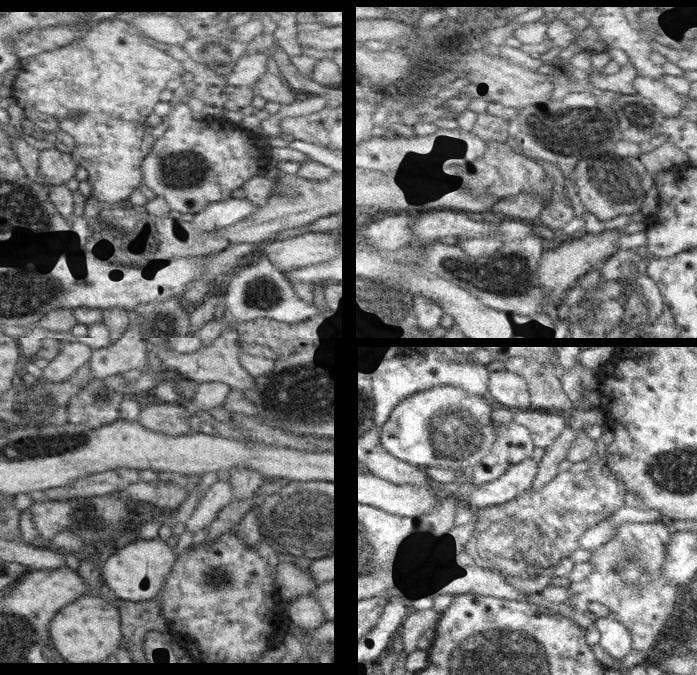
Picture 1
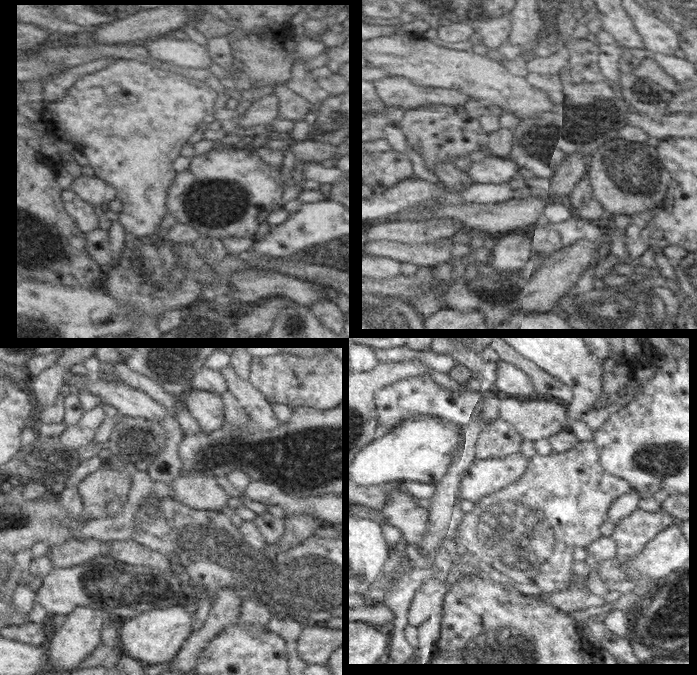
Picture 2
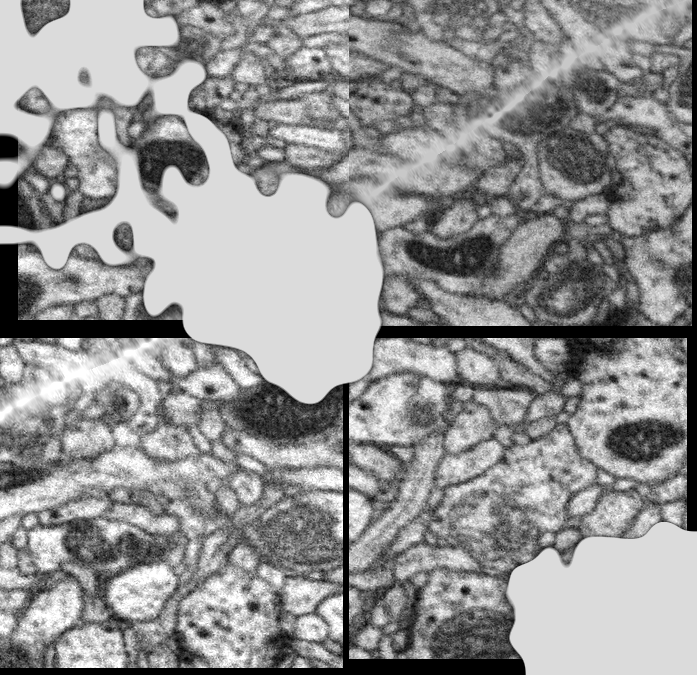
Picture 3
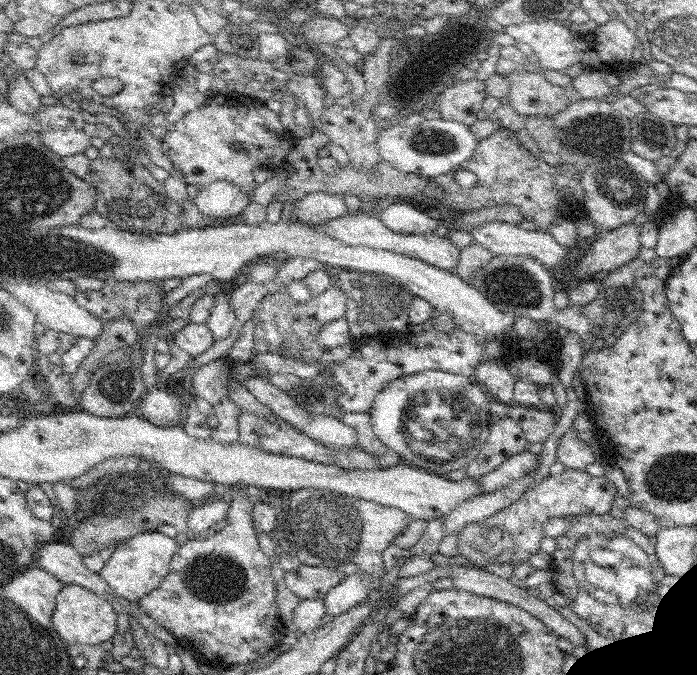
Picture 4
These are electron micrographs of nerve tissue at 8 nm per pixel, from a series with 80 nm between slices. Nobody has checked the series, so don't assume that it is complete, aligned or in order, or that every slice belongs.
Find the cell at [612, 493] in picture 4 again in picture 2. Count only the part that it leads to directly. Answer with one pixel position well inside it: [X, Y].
[529, 531]

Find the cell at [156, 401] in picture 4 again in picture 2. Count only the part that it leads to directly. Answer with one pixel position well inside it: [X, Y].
[199, 493]

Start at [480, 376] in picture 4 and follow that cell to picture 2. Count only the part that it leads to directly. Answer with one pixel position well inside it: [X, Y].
[510, 380]

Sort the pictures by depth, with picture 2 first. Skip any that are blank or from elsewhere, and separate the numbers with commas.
2, 3, 1, 4

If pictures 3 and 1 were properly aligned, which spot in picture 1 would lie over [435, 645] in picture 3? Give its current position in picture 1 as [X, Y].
[457, 666]

